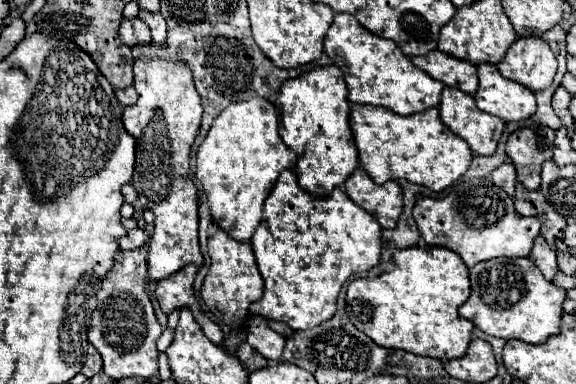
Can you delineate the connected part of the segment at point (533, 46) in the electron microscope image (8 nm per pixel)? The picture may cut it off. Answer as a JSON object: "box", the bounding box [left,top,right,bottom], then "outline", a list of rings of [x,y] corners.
{"box":[498,38,558,92],"outline":[[[518,38],[498,64],[498,72],[532,92],[546,90],[556,74],[558,62],[542,38]]]}

